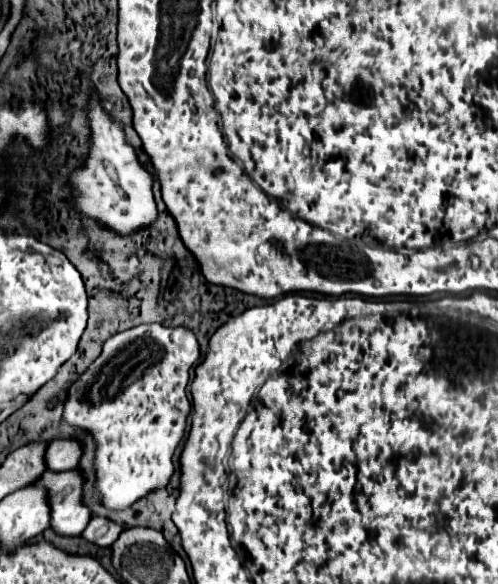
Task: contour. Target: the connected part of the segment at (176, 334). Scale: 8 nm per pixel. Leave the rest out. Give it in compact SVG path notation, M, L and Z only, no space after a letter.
M144 323L106 339L102 353L68 389L62 421L72 427L80 427L94 437L94 489L98 501L106 509L124 511L144 495L166 489L174 473L172 457L184 437L186 417L190 413L190 401L186 397L188 371L198 359L200 345L190 329L164 327L160 323Z

